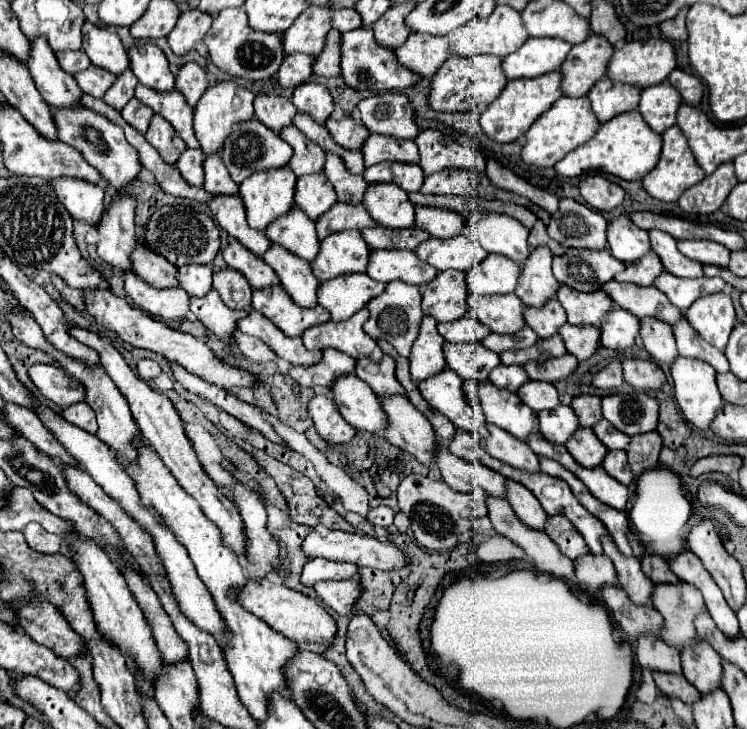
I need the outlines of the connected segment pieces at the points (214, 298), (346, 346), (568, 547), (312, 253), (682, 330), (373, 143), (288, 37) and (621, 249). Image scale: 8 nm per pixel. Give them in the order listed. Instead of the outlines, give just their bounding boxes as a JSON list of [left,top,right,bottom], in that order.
[[190,289,248,343],[302,307,382,357],[544,515,588,559],[266,207,320,261],[672,317,730,373],[362,133,420,167],[284,5,332,55],[606,215,650,265]]

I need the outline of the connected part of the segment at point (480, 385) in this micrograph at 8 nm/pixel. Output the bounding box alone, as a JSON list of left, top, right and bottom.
[464,381,536,441]

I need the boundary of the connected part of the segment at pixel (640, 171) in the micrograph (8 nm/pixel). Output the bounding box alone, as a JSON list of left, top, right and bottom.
[554,111,662,181]

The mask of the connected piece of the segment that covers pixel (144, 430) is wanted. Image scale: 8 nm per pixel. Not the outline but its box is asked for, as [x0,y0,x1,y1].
[70,325,244,559]

